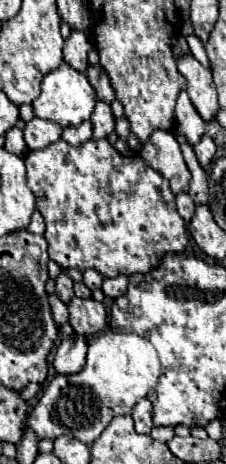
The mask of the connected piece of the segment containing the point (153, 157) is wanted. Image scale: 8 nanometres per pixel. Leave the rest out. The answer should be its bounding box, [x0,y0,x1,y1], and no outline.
[139,130,189,194]

